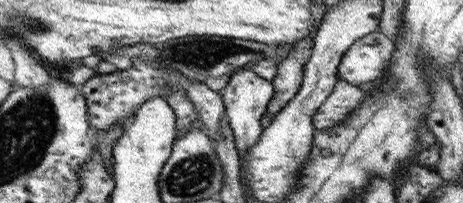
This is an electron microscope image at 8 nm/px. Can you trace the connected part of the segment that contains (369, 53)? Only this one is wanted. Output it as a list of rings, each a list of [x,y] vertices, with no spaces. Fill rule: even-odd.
[[[379,32],[357,39],[342,54],[337,65],[337,77],[355,86],[380,80],[385,77],[394,48],[393,41]]]

